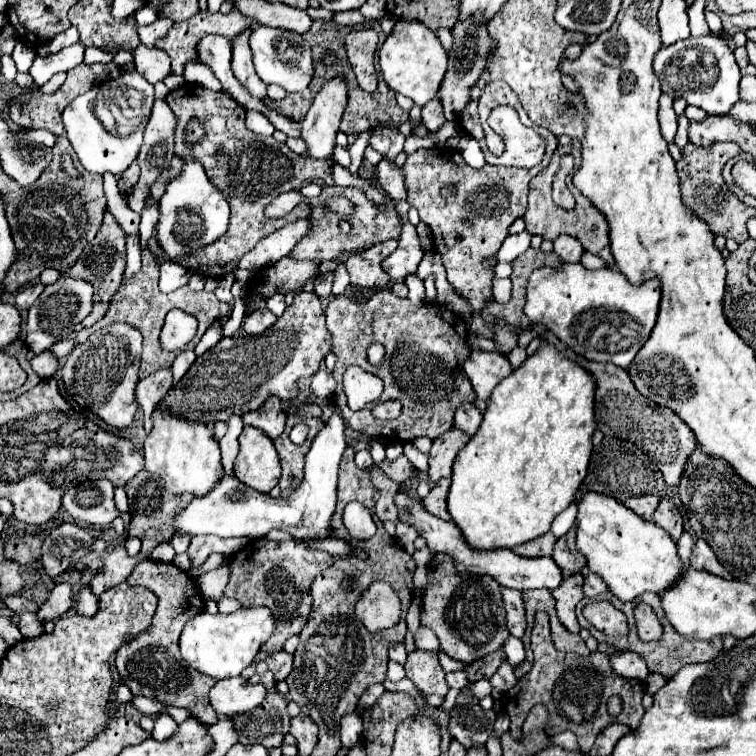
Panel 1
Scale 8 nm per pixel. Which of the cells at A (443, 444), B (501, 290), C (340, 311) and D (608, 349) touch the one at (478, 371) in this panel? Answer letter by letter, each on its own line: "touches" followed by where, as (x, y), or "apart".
A: apart
B: apart
C: touches (467, 376)
D: apart

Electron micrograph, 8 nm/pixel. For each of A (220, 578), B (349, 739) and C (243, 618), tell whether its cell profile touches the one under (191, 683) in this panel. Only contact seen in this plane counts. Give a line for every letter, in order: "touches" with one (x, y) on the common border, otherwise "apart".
A: touches (198, 590)
B: apart
C: touches (183, 657)

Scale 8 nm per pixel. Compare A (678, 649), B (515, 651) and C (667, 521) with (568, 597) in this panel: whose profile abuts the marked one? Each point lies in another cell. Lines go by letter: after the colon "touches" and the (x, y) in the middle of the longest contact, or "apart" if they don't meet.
A: touches (575, 613)
B: apart
C: apart

